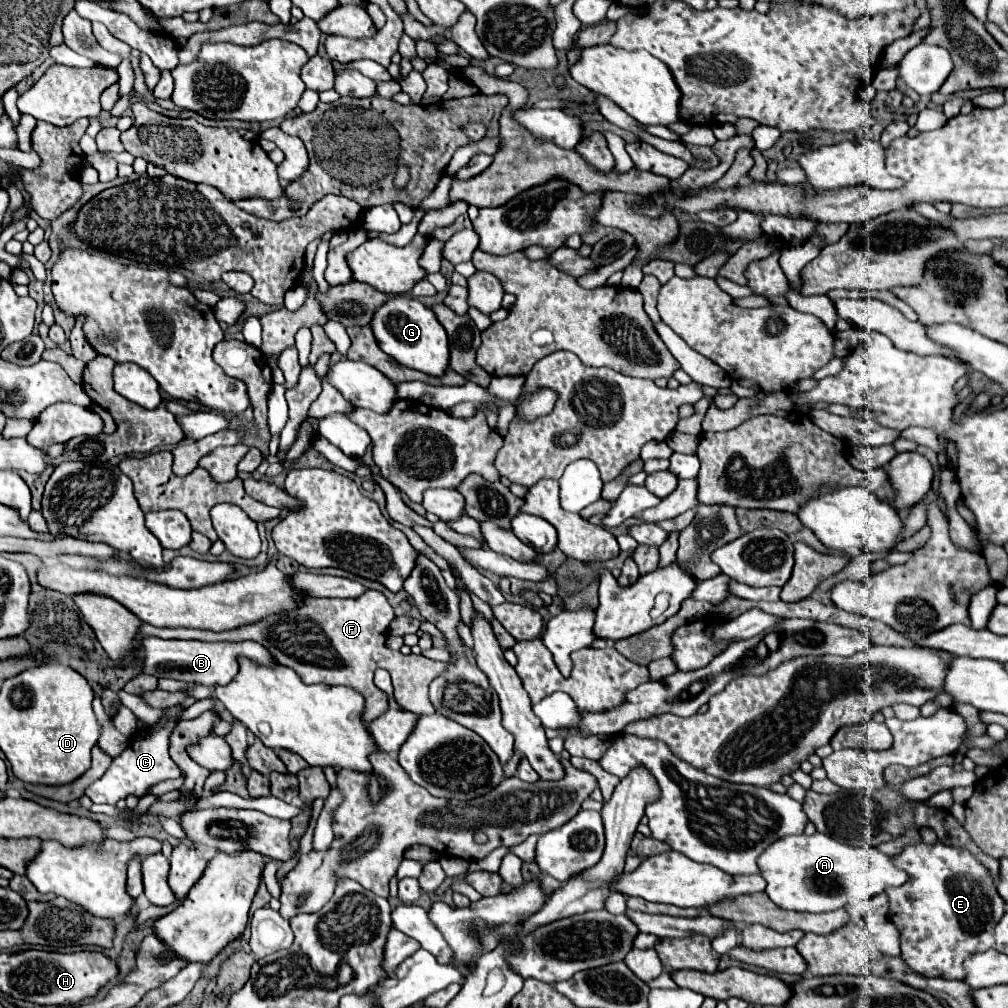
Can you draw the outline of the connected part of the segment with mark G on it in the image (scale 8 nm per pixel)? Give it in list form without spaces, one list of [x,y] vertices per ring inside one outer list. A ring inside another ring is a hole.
[[[392,298],[382,304],[372,320],[372,330],[378,340],[378,346],[392,356],[398,364],[426,372],[430,376],[444,376],[450,368],[450,348],[448,334],[444,326],[436,320],[434,312],[414,298]]]

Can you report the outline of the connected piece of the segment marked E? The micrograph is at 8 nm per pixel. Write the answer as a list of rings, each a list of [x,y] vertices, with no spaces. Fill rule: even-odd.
[[[918,840],[916,844],[908,844],[898,854],[892,856],[892,862],[896,868],[902,868],[910,876],[906,884],[886,890],[886,896],[890,900],[888,916],[900,930],[902,958],[914,972],[922,976],[964,980],[962,962],[976,952],[994,948],[994,928],[1002,918],[1002,914],[1006,912],[1006,902],[998,894],[990,870],[984,868],[976,860],[976,856],[972,856],[972,852],[948,846],[940,840],[936,844],[926,844],[924,840]]]

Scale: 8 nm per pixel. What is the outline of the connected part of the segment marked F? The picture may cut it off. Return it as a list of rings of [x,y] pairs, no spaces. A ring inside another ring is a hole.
[[[368,590],[358,598],[306,598],[304,604],[280,616],[270,616],[262,622],[248,624],[244,628],[228,630],[228,632],[210,632],[210,630],[170,630],[158,628],[160,638],[196,638],[206,642],[216,640],[254,640],[270,650],[270,654],[284,666],[292,668],[302,682],[306,684],[330,684],[330,686],[348,686],[360,692],[366,700],[364,720],[370,722],[388,708],[388,696],[374,686],[374,670],[384,668],[392,676],[394,698],[400,708],[416,714],[434,714],[434,706],[428,698],[430,680],[438,678],[448,662],[430,660],[426,656],[404,656],[402,652],[394,652],[386,648],[386,632],[390,622],[394,620],[394,608],[388,598],[378,590]]]

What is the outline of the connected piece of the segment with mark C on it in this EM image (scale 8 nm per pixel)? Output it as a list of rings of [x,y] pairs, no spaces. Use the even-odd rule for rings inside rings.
[[[172,706],[164,712],[164,716],[152,728],[148,728],[146,732],[144,730],[136,732],[130,738],[124,752],[112,760],[106,774],[86,788],[86,796],[94,804],[116,804],[120,798],[126,798],[128,794],[144,796],[152,784],[158,784],[168,778],[178,778],[182,772],[168,754],[168,738],[170,738],[170,732],[174,730],[174,726],[180,722],[178,714],[182,714],[182,712],[184,712],[182,706]]]

